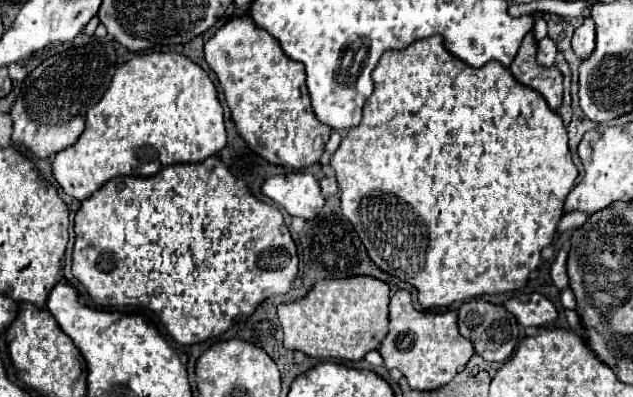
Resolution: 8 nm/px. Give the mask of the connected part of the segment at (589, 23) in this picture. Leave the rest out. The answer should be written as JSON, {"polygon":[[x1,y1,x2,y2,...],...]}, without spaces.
{"polygon":[[584,18,584,24,580,28,576,28,574,36,572,36,572,48,574,48,576,56,586,58,594,50,594,38,596,38,594,20,592,18]]}

